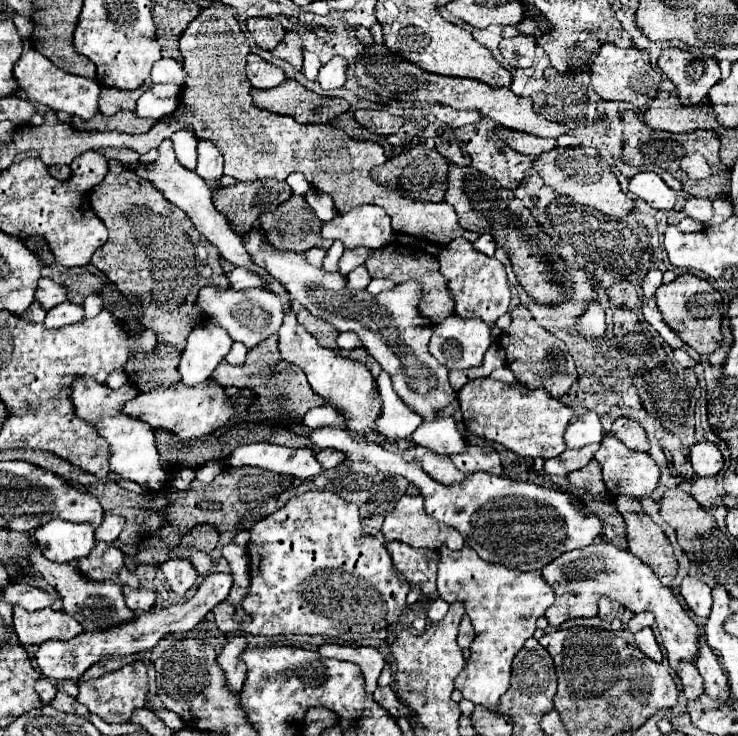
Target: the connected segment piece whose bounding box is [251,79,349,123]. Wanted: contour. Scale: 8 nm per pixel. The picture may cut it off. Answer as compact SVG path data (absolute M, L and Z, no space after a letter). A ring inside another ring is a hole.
M285 79L279 87L275 89L253 89L251 91L253 101L263 107L269 109L273 113L279 115L293 115L299 123L329 123L333 117L349 111L349 103L345 99L337 99L337 97L319 97L317 93L309 91L307 87L303 87L299 81L295 79Z

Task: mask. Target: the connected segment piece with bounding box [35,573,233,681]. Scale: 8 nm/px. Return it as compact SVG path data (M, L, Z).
M211 573L203 579L203 583L197 587L195 595L187 599L185 603L171 605L167 609L155 609L151 613L141 613L133 619L133 623L125 623L121 627L115 627L113 631L101 631L101 633L81 633L75 639L69 641L47 641L39 645L39 651L35 653L37 667L47 679L79 679L93 663L97 663L101 657L109 655L129 655L143 649L153 649L163 637L191 631L199 621L205 619L209 611L213 611L215 605L227 599L229 589L233 585L233 577L229 573Z

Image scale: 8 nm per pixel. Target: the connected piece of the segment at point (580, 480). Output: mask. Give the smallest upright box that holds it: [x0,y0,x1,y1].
[567,459,609,497]

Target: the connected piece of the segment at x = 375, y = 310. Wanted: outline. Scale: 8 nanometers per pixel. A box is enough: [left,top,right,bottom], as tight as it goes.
[243,229,465,453]

